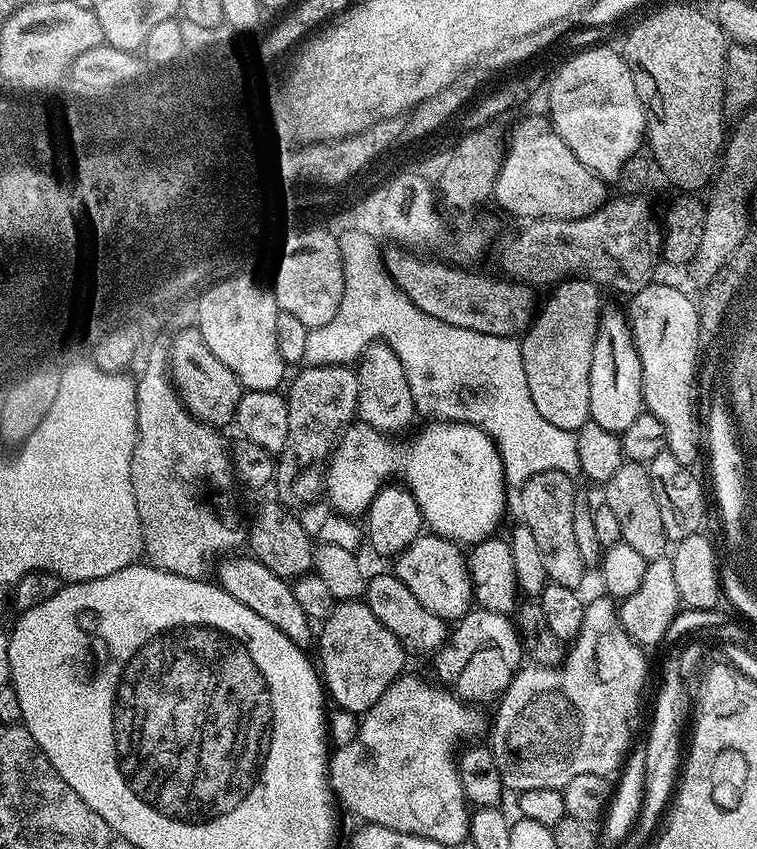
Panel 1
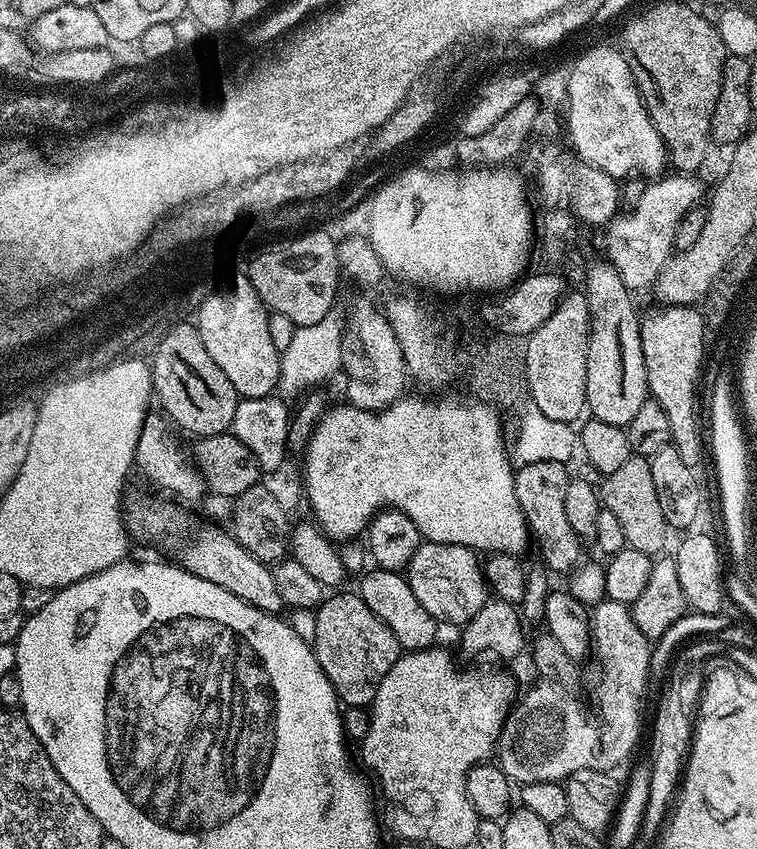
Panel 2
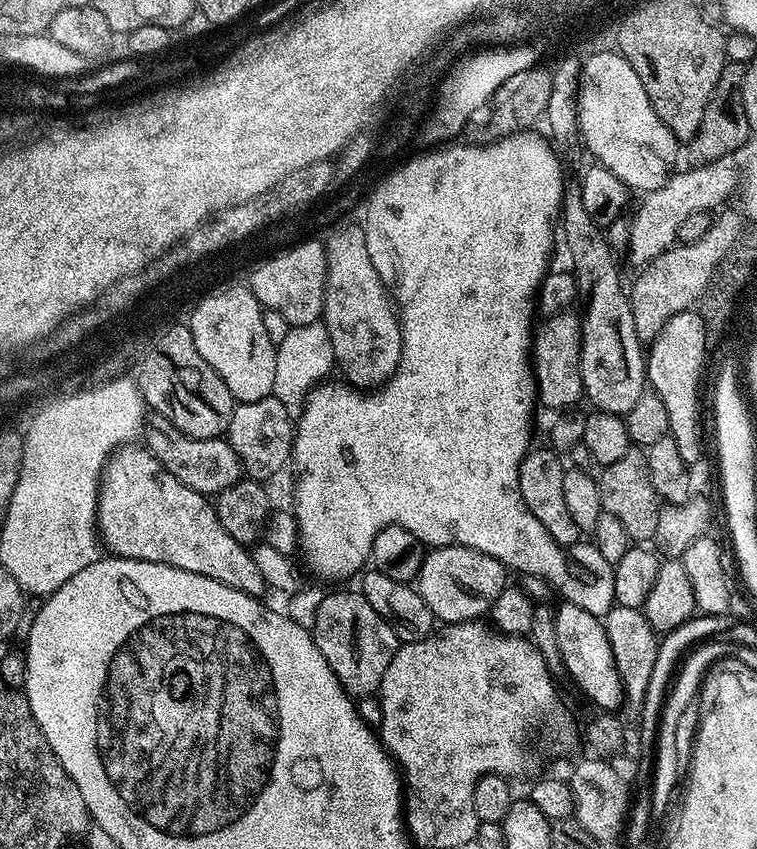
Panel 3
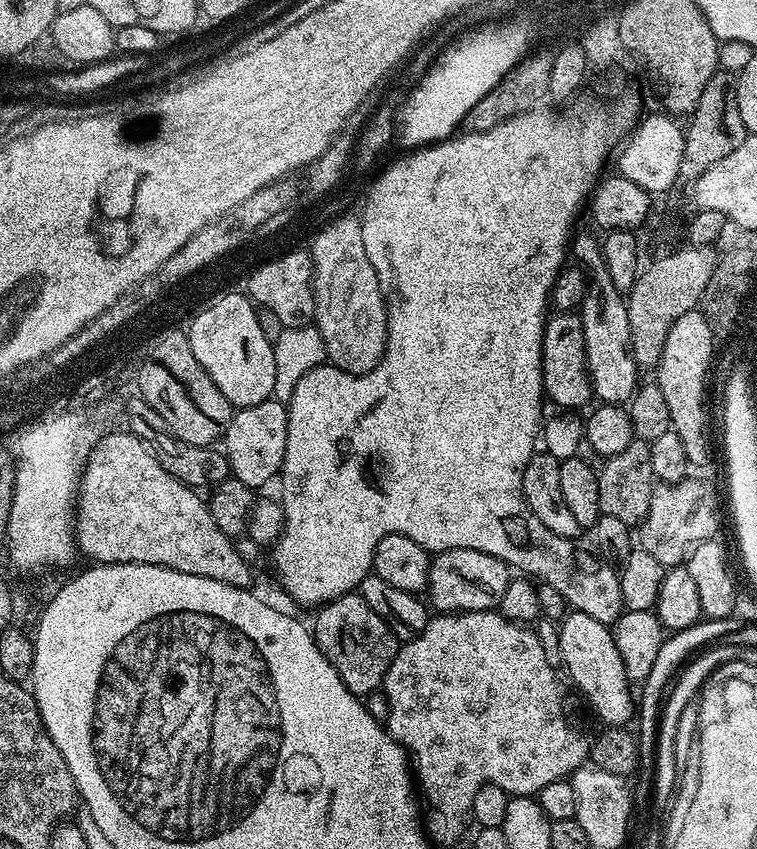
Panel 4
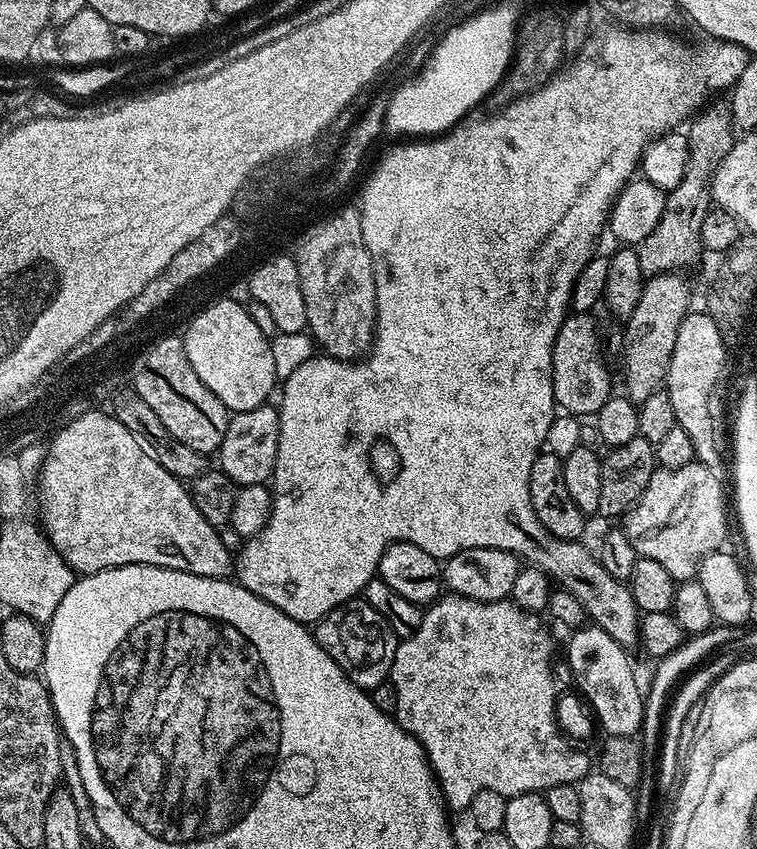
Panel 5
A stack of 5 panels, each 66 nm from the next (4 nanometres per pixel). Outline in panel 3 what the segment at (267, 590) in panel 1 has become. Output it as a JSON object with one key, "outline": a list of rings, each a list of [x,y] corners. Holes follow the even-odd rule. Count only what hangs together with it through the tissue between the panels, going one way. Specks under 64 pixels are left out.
{"outline":[[[136,447],[117,448],[104,469],[100,482],[100,501],[96,504],[96,523],[103,547],[107,551],[109,548],[112,556],[120,556],[123,560],[145,560],[174,566],[190,574],[214,578],[214,582],[222,582],[234,590],[245,592],[247,596],[263,597],[266,585],[258,566],[254,566],[251,551],[222,526],[213,501],[178,482],[178,478],[166,471],[147,447]]]}

